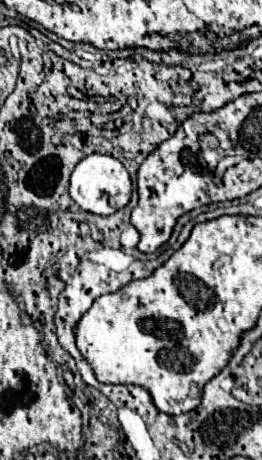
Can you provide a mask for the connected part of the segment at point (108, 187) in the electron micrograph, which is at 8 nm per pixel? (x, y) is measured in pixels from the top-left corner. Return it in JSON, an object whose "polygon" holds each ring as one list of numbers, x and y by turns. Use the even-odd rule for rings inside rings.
{"polygon":[[88,154,86,158,82,158,72,176,70,176,70,196,72,200,86,212,92,214,114,214,116,210,124,208,130,202,130,194,132,194,132,182,128,176,128,170,122,166,120,160,116,160,112,154]]}

